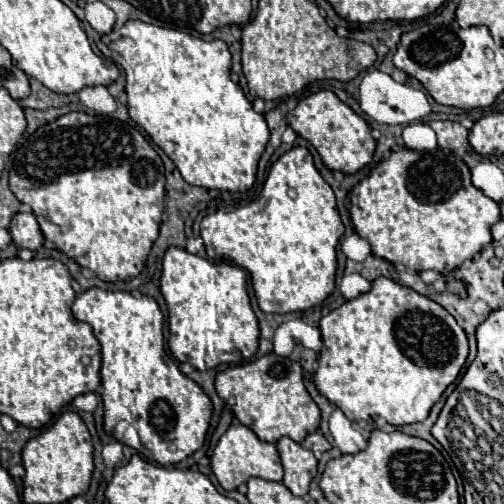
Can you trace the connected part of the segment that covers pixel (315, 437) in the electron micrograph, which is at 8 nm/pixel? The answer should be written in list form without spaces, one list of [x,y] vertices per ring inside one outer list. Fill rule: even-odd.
[[[314,432],[314,434],[306,436],[306,440],[302,442],[302,446],[308,448],[308,450],[312,450],[314,454],[322,454],[322,452],[330,450],[330,442],[322,436],[322,432]]]

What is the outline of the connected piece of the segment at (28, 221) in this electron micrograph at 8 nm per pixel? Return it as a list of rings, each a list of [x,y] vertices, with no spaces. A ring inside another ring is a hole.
[[[18,212],[12,218],[8,232],[18,248],[38,250],[42,246],[42,232],[40,232],[38,222],[34,220],[32,212]]]

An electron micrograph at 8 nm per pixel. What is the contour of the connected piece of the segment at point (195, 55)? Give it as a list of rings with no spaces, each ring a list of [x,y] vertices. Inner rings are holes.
[[[128,20],[122,28],[104,34],[96,46],[124,68],[130,118],[164,150],[188,184],[228,192],[254,186],[268,126],[264,116],[254,112],[242,88],[230,80],[226,42],[206,42],[178,30]]]

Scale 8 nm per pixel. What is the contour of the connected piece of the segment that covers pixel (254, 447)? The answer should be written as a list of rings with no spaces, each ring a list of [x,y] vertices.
[[[232,422],[230,428],[224,432],[224,436],[220,438],[220,442],[216,444],[214,452],[212,452],[212,472],[216,474],[220,486],[228,492],[228,490],[236,490],[240,484],[246,484],[248,478],[264,478],[264,480],[274,480],[280,482],[282,480],[282,464],[280,464],[280,456],[276,452],[274,444],[268,442],[260,442],[258,436],[244,424],[240,422]]]

